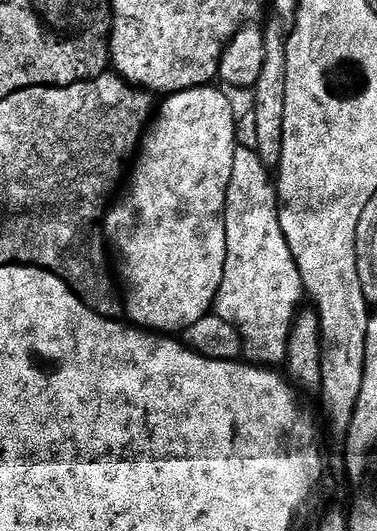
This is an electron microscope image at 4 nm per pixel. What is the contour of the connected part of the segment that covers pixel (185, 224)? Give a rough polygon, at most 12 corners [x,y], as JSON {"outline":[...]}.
{"outline":[[171,93],[103,225],[127,319],[213,311],[237,109]]}

